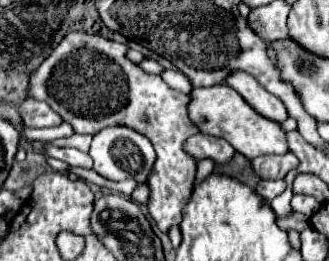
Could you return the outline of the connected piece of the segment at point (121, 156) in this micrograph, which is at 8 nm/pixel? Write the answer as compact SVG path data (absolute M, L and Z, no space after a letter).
M112 126L112 128L104 128L98 134L94 134L92 146L90 146L90 156L94 160L94 170L114 182L126 180L126 178L134 178L136 182L146 182L154 162L156 162L156 152L150 144L150 140L142 134L138 134L132 128L122 128L122 126Z

